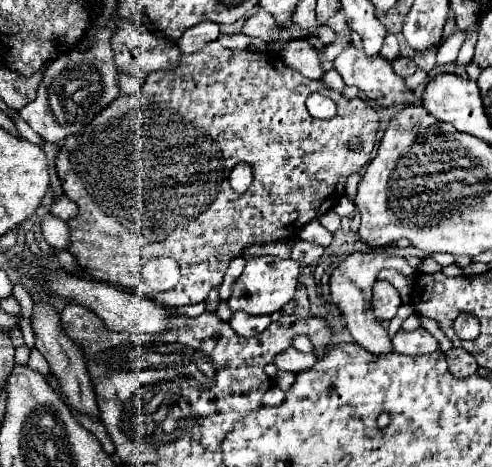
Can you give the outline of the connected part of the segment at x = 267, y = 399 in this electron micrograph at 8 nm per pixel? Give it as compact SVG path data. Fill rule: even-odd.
M270 387L262 397L262 405L280 405L282 399L284 399L284 391L278 387Z

